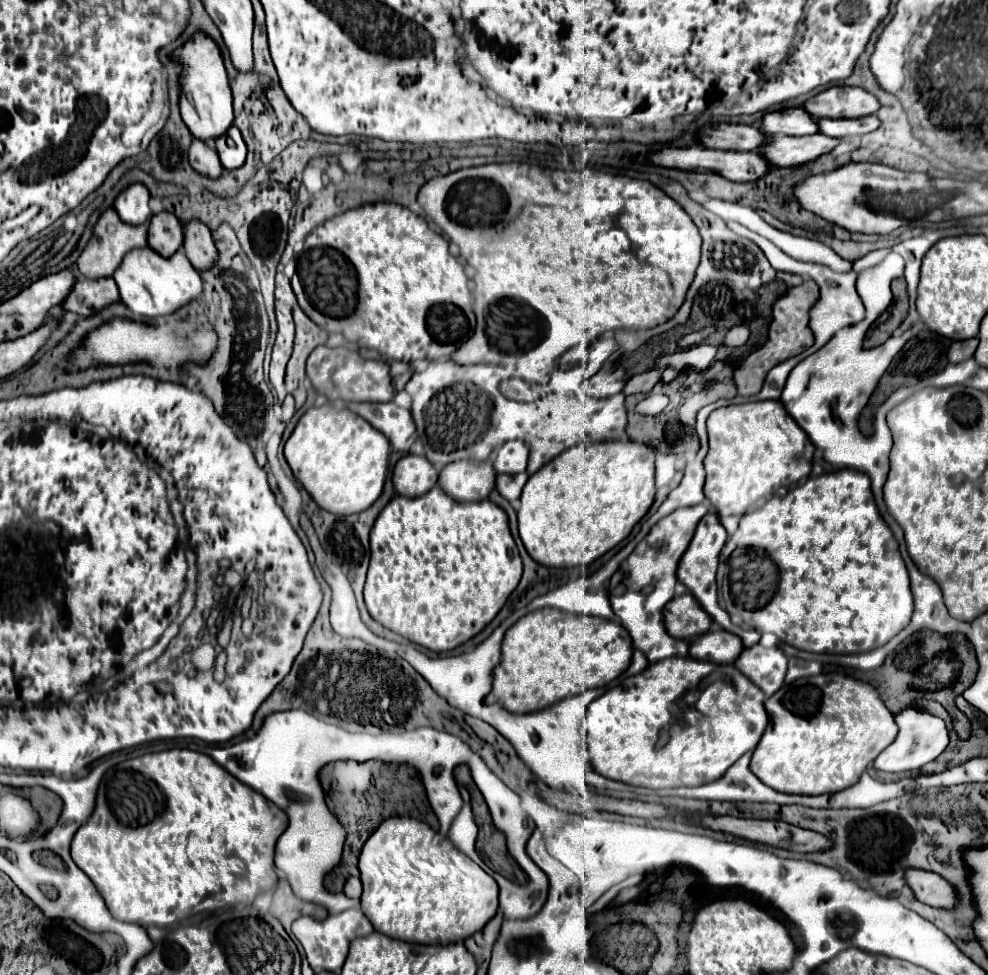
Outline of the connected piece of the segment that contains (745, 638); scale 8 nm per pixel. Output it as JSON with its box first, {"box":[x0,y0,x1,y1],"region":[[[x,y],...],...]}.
{"box":[678,514,760,648],"region":[[[706,514],[706,516],[698,522],[696,534],[694,534],[694,538],[692,538],[692,542],[690,542],[690,546],[688,546],[688,550],[686,550],[684,556],[680,558],[680,564],[678,564],[678,580],[696,596],[696,600],[700,602],[700,606],[704,606],[704,610],[710,614],[710,618],[712,618],[714,622],[718,622],[724,630],[728,630],[728,632],[740,636],[742,642],[744,642],[744,646],[748,648],[748,646],[754,646],[754,644],[760,640],[760,634],[758,634],[756,630],[750,630],[750,628],[748,628],[748,632],[746,632],[744,628],[732,624],[730,618],[728,618],[728,612],[718,606],[718,594],[716,594],[716,582],[714,582],[714,578],[716,578],[716,568],[718,568],[718,556],[720,556],[720,550],[722,550],[724,542],[726,542],[726,530],[724,530],[724,526],[720,524],[718,516],[716,516],[716,514]]]}

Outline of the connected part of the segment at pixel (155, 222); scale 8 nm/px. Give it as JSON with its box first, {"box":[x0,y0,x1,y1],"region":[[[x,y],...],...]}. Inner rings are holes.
{"box":[148,212,184,258],"region":[[[160,212],[150,218],[148,246],[160,256],[170,258],[184,242],[184,232],[180,220],[170,212]]]}

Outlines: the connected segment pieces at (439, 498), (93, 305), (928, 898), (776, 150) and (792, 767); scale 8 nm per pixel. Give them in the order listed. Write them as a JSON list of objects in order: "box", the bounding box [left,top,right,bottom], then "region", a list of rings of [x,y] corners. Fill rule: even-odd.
[{"box":[364,486,522,652],"region":[[[434,486],[428,494],[418,496],[418,498],[406,498],[406,496],[394,496],[388,506],[380,512],[380,516],[376,518],[376,524],[370,532],[370,568],[368,568],[368,578],[366,578],[366,586],[364,586],[364,600],[366,600],[366,608],[370,612],[370,616],[380,622],[382,626],[386,626],[388,630],[408,638],[414,644],[420,644],[428,650],[434,652],[448,652],[454,650],[456,646],[464,644],[466,640],[474,638],[486,624],[492,622],[492,618],[500,612],[500,608],[504,606],[504,602],[508,600],[508,596],[512,594],[512,590],[518,586],[522,578],[522,560],[516,548],[516,542],[510,534],[508,528],[508,516],[506,512],[496,506],[490,500],[482,500],[482,502],[458,502],[454,498],[450,498],[440,486]]]},{"box":[62,276,120,318],"region":[[[78,276],[76,286],[72,294],[64,300],[62,308],[88,318],[88,316],[94,316],[98,310],[116,302],[120,302],[120,294],[112,278],[108,280],[102,278],[100,282],[88,282],[86,278]]]},{"box":[904,868,956,908],"region":[[[908,868],[904,870],[904,880],[912,888],[914,896],[934,908],[954,908],[956,894],[954,888],[934,872]]]},{"box":[762,134,840,166],"region":[[[824,134],[788,138],[788,136],[770,136],[768,146],[762,150],[764,156],[774,166],[800,166],[820,158],[822,154],[830,154],[840,144],[838,138],[830,138]]]},{"box":[750,674,898,794],"region":[[[818,674],[818,676],[808,676],[808,678],[798,678],[792,684],[784,684],[776,694],[772,694],[770,698],[766,698],[766,712],[768,712],[768,730],[764,732],[764,738],[758,742],[754,754],[752,754],[752,762],[750,762],[750,770],[768,786],[772,786],[774,790],[780,792],[788,792],[788,794],[826,794],[826,792],[838,792],[844,790],[852,784],[858,782],[860,774],[866,770],[866,766],[886,748],[890,746],[890,742],[896,738],[898,734],[898,726],[894,722],[892,712],[884,706],[884,702],[878,696],[878,690],[866,682],[848,678],[848,676],[840,676],[840,674]]]}]

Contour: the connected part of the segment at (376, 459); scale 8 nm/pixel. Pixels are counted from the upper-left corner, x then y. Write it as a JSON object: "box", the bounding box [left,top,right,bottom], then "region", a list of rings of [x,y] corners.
{"box":[284,404,390,514],"region":[[[332,404],[306,410],[284,446],[294,478],[320,508],[334,514],[356,514],[376,502],[384,488],[388,454],[390,442],[380,430],[372,428],[352,410],[338,410]]]}

